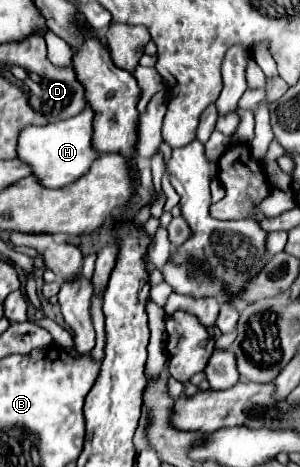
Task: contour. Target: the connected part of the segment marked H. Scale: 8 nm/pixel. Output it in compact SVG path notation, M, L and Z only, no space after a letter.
M86 108L78 116L72 116L68 120L52 122L46 126L26 126L18 138L16 158L30 166L32 176L38 180L44 188L62 188L78 180L88 172L88 166L98 156L98 152L92 148L92 120L94 112Z

